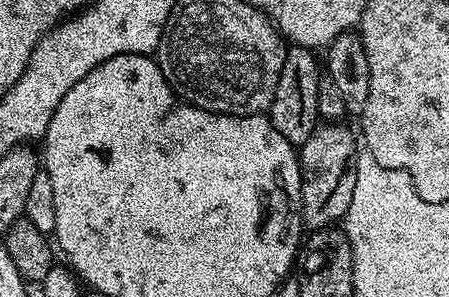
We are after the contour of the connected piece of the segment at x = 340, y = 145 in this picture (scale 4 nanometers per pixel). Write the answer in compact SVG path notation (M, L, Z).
M324 122L312 131L310 138L299 145L300 161L300 218L305 229L328 230L335 222L343 221L348 213L350 198L354 198L356 181L355 159L358 140L344 122Z

